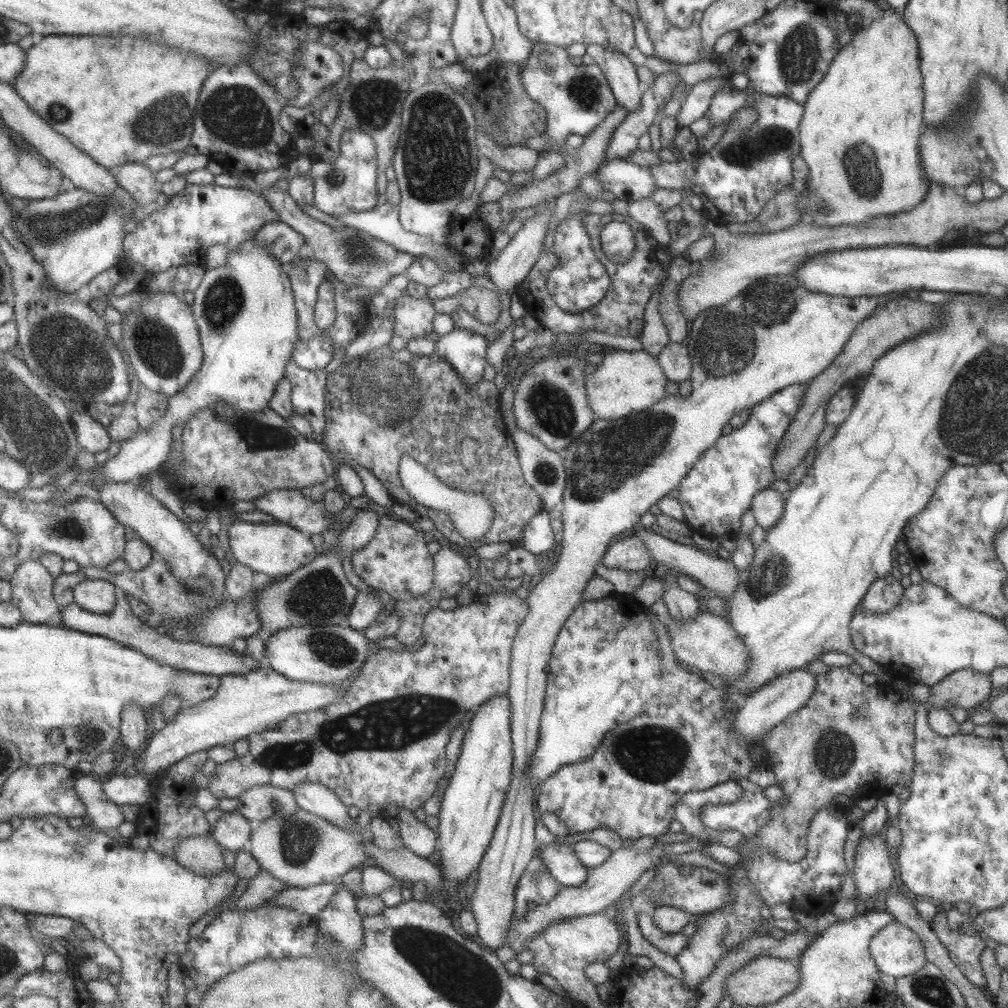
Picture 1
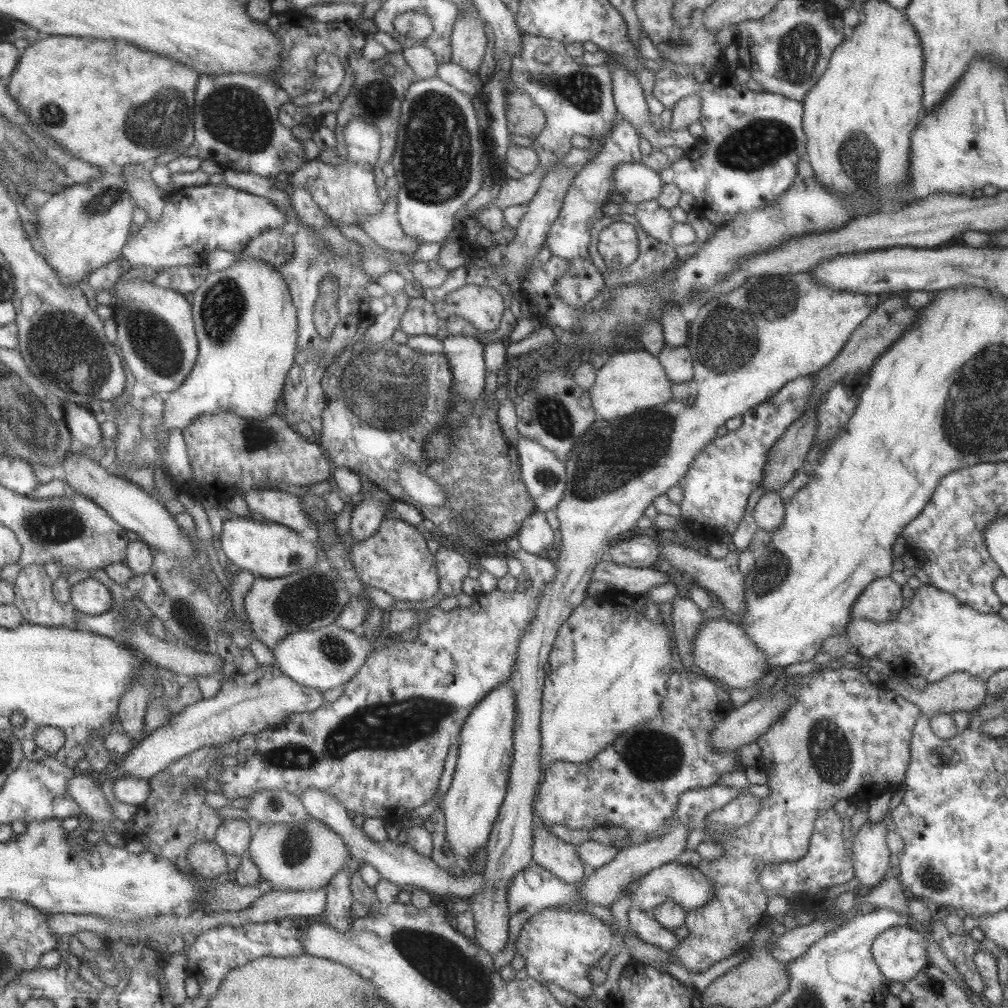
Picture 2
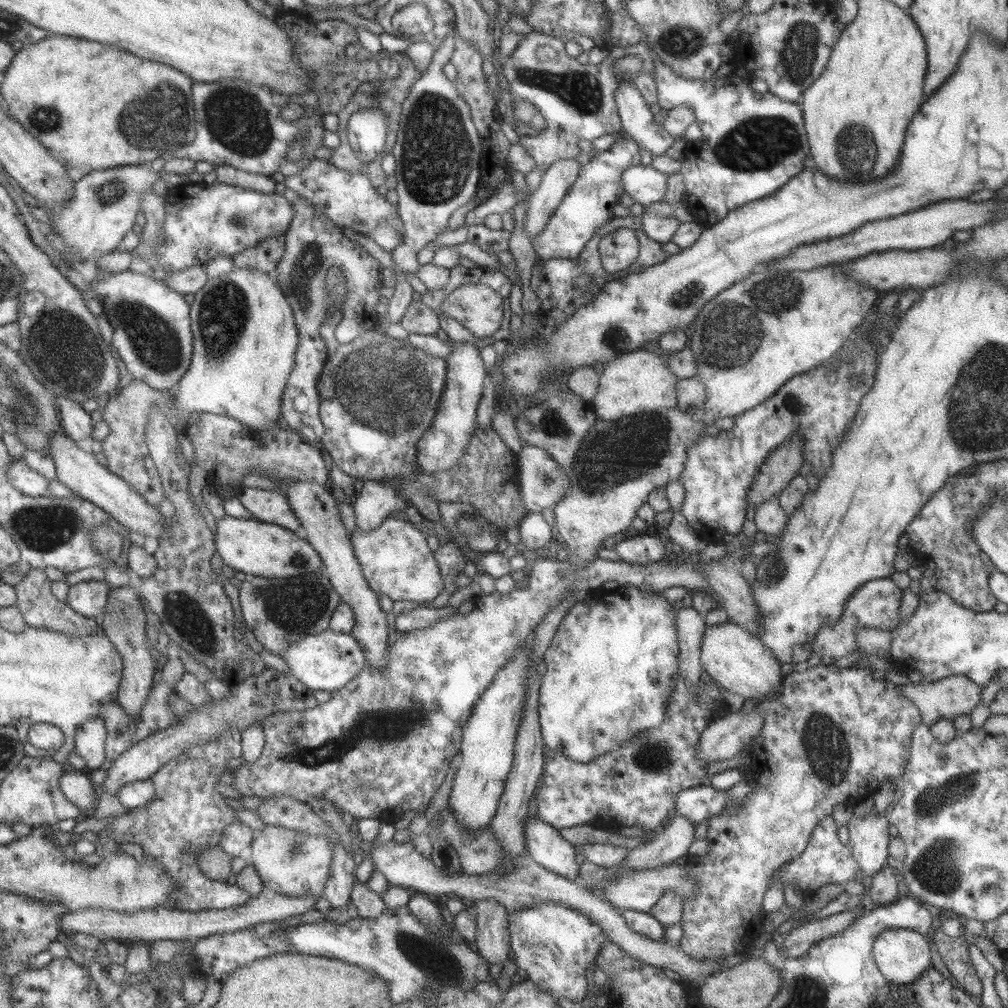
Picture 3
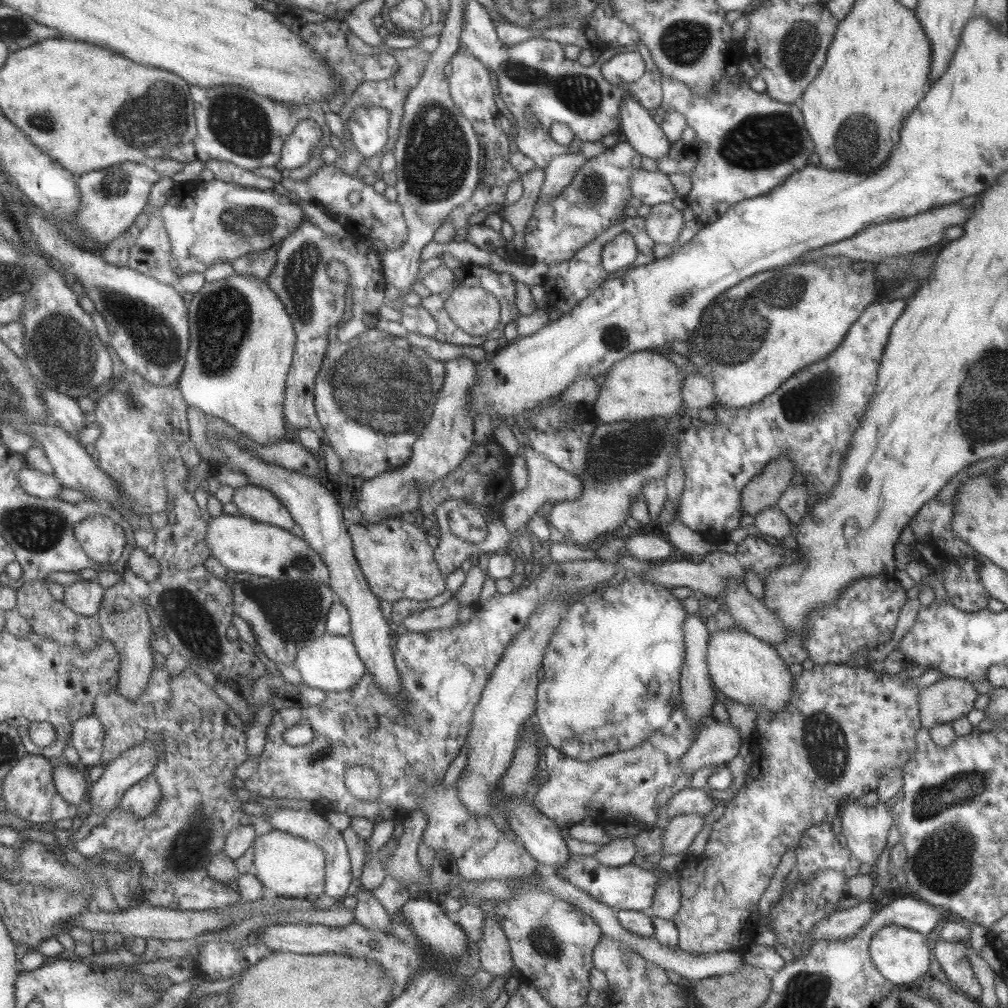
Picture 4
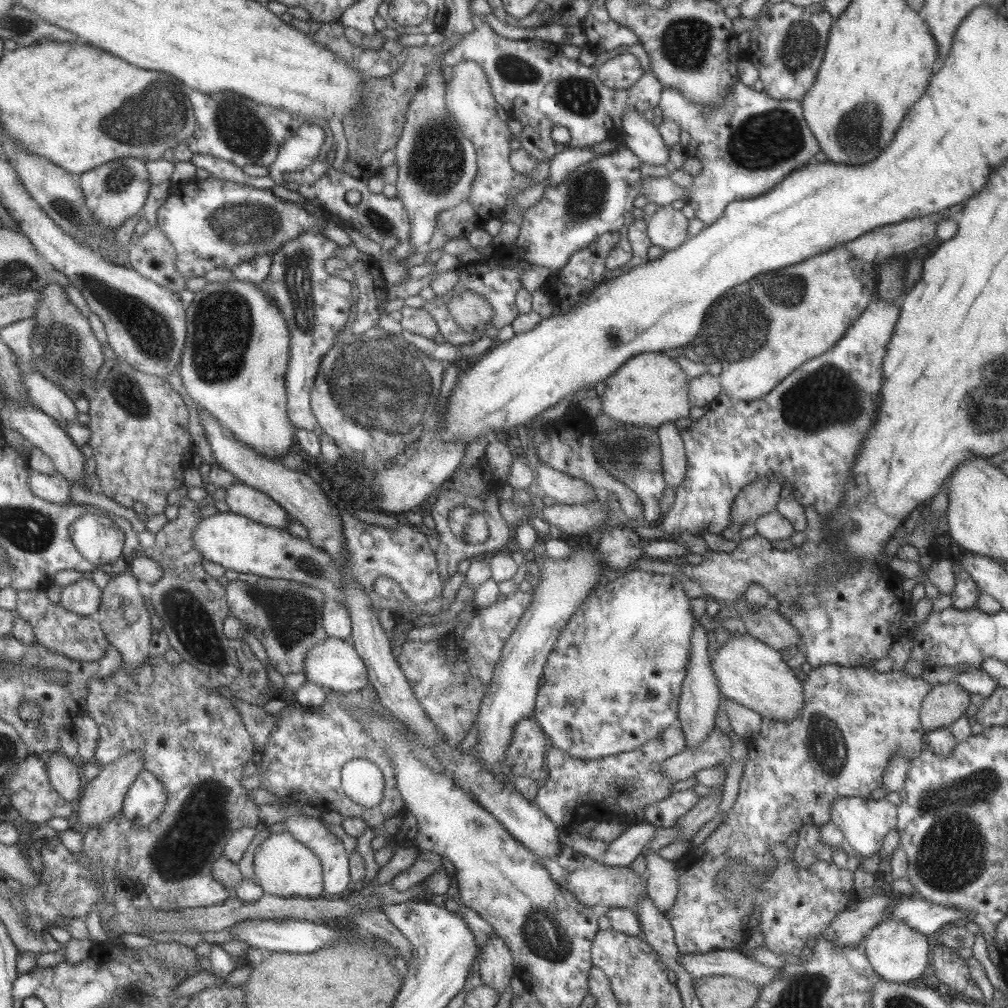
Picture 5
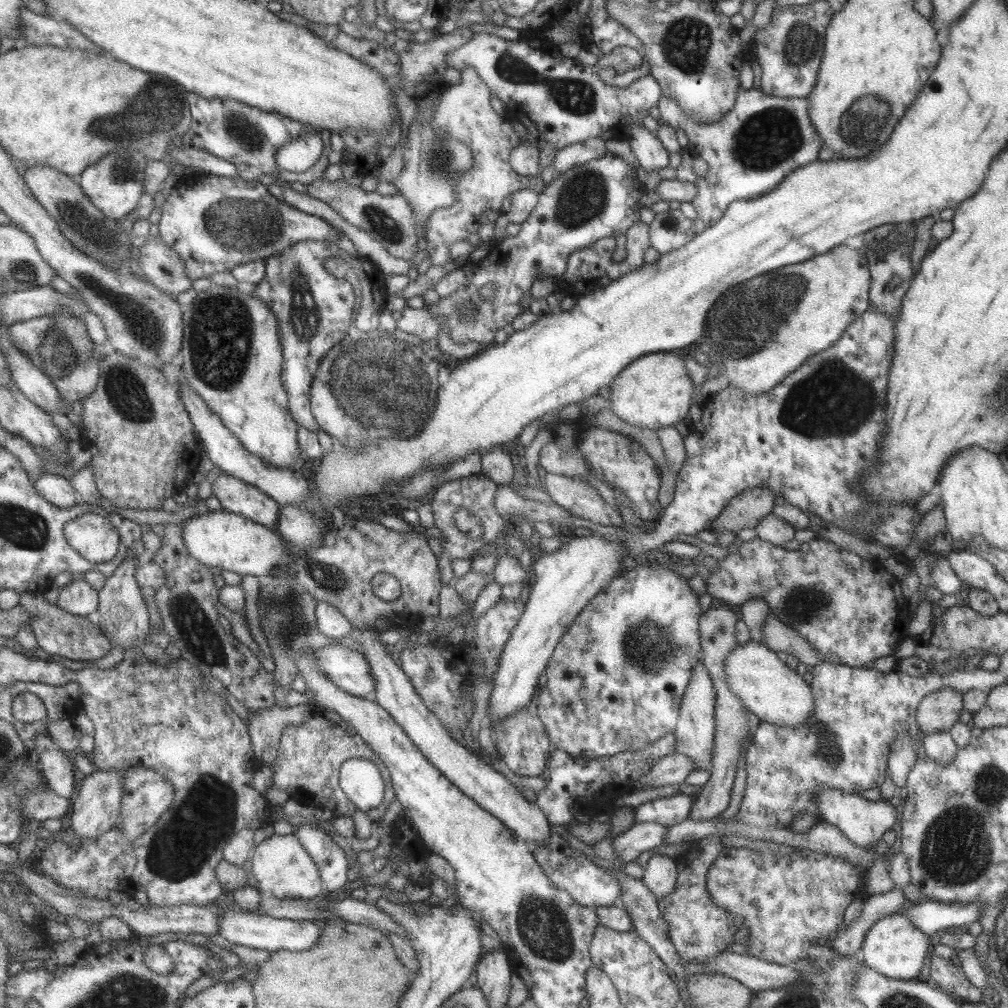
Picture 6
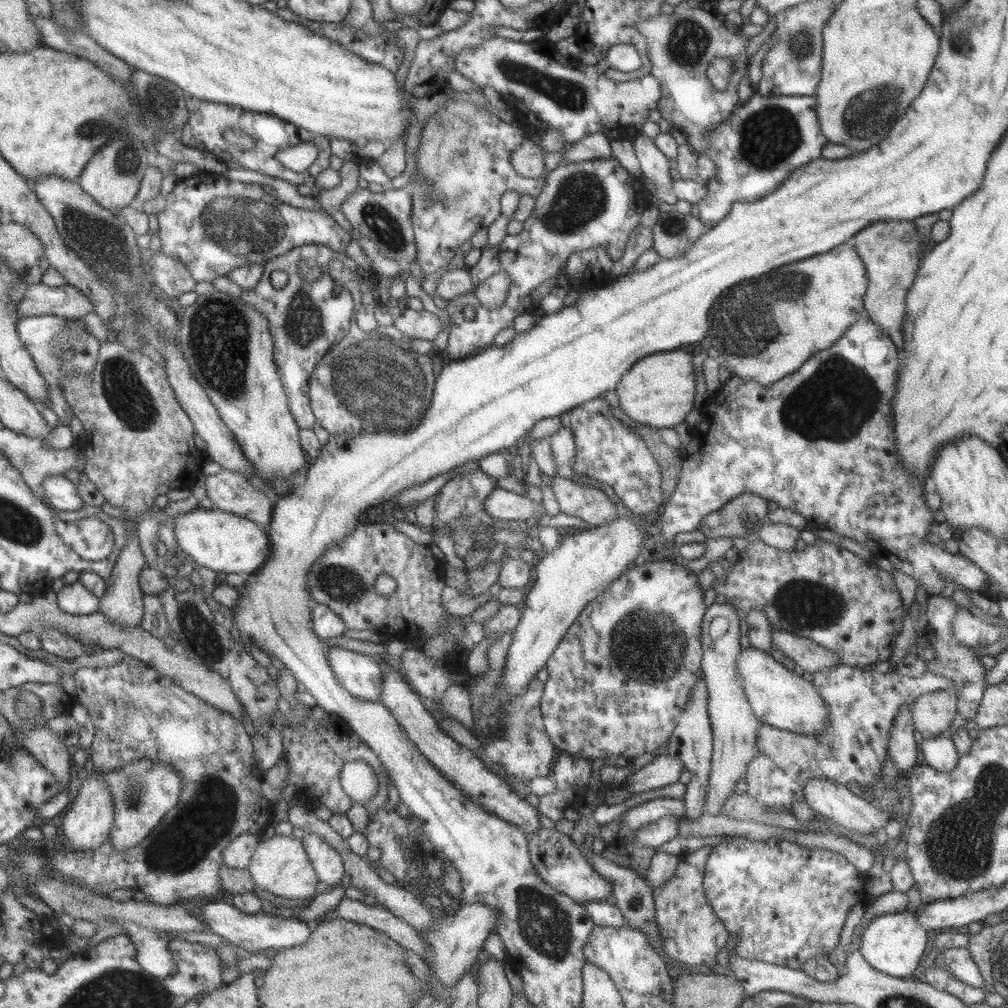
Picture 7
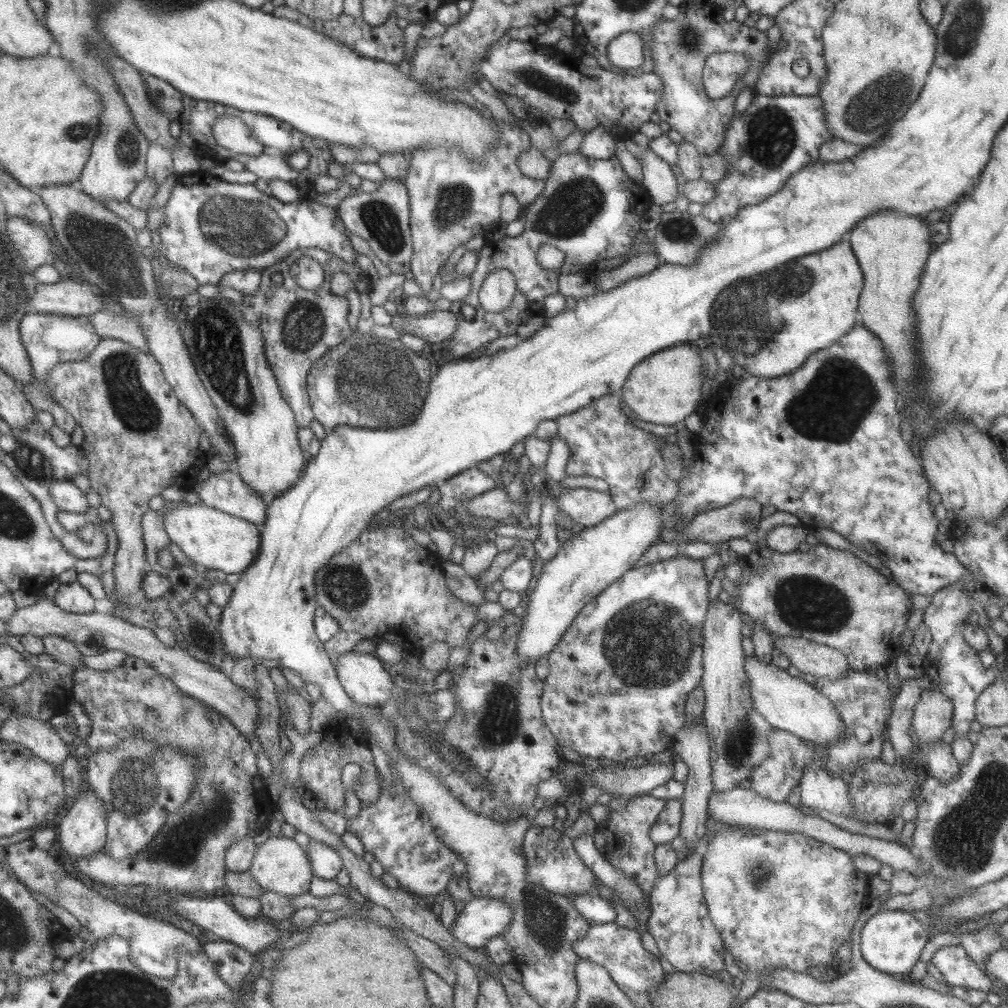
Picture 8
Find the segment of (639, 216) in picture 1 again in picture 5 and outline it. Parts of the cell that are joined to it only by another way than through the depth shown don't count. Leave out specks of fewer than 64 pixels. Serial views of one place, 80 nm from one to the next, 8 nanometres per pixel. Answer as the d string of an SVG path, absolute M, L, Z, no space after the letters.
M661 205L651 216L646 217L646 235L651 245L658 246L665 251L681 246L688 236L688 222L680 210L675 210L671 205Z

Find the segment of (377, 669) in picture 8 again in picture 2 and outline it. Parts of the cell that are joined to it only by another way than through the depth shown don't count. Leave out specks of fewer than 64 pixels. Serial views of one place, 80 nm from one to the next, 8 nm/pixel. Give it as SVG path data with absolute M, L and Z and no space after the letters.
M334 624L313 631L298 631L284 636L272 653L275 666L293 682L315 690L335 689L346 683L365 662L367 655L380 645L374 640L367 640L359 633L345 631Z

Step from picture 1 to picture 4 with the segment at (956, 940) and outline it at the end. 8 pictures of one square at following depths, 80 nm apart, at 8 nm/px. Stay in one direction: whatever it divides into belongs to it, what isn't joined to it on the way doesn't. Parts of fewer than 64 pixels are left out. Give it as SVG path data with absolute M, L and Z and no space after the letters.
M940 938L933 946L933 956L941 970L959 992L973 1000L981 997L981 986L968 962L963 942L945 942Z

